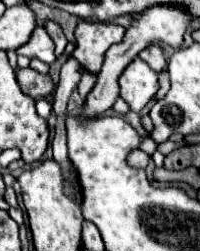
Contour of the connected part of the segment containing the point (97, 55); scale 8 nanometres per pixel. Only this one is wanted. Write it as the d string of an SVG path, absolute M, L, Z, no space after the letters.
M80 21L74 29L76 49L74 59L80 63L84 71L100 73L104 53L110 45L120 43L124 39L126 29L116 23L94 23L94 21Z

